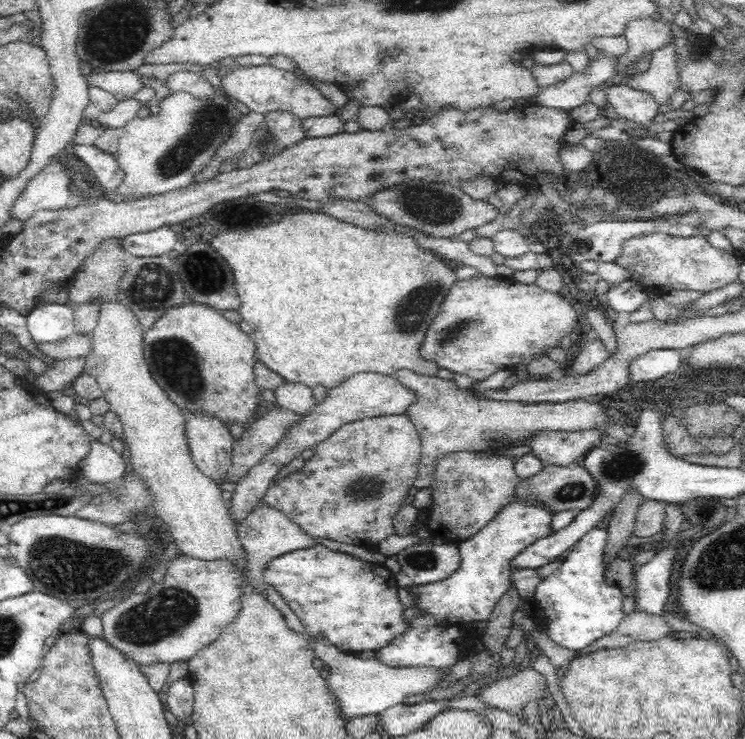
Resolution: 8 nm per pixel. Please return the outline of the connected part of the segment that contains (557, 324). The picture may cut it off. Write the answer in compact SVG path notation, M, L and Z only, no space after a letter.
M479 274L471 279L456 281L444 299L440 312L428 324L419 353L435 362L440 369L484 380L499 369L513 368L515 363L526 364L533 357L545 354L548 348L557 346L565 333L576 328L575 310L559 295L550 294L534 283L520 284L510 278L491 279Z

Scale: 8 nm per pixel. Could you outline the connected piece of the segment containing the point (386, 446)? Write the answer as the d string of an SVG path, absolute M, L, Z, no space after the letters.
M405 414L367 417L337 428L330 437L314 446L314 456L285 481L271 485L263 501L280 510L310 536L355 544L367 550L378 548L378 542L395 534L393 518L402 499L412 491L412 480L420 460L418 430Z

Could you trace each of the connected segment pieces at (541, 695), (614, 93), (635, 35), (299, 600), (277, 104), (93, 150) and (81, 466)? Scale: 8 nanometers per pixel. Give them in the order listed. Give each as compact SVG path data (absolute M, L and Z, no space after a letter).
M529 666L511 677L500 678L478 693L489 705L510 711L530 698L547 699L547 686L546 676Z
M616 80L606 82L602 88L613 115L633 120L644 126L658 113L659 105L648 92L636 90L627 84L619 84Z
M630 18L626 23L623 35L628 40L629 47L616 62L620 64L622 70L635 74L632 61L637 56L664 47L665 44L672 43L674 38L671 36L670 28L661 19Z
M315 542L274 558L263 574L297 614L307 632L321 632L346 654L376 652L412 628L412 619L404 616L406 608L398 599L395 574L385 563L336 552Z
M272 61L261 66L238 65L228 70L220 82L225 92L248 111L264 114L274 108L283 108L291 110L299 121L316 116L330 116L338 111L332 101L325 97L318 88L304 84L292 71L278 68L272 64Z
M76 144L70 149L82 162L86 162L94 171L97 181L100 182L109 192L114 190L121 182L122 172L116 167L115 157L100 150L95 144Z
M91 438L87 454L78 462L77 470L81 477L97 482L117 482L124 477L124 469L129 457L120 456L110 444L104 444L100 438Z

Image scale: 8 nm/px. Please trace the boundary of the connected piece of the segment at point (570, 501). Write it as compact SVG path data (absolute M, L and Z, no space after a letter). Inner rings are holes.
M581 460L571 464L548 464L531 482L533 492L556 512L574 510L583 513L601 493L599 480Z

